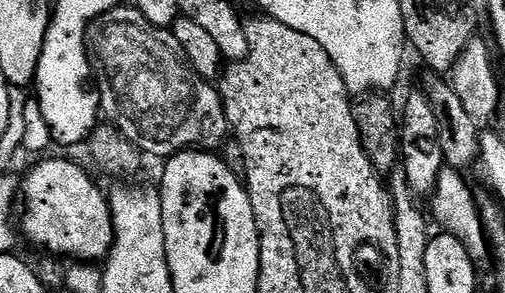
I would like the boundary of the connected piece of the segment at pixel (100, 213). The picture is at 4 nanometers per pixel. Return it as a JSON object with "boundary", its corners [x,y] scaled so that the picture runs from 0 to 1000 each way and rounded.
{"boundary":[[[85,546],[53,604],[46,601],[42,614],[42,703],[46,689],[46,785],[42,792],[53,802],[53,819],[61,833],[71,833],[73,843],[85,846],[77,853],[91,853],[95,863],[107,867],[119,881],[145,877],[156,894],[196,894],[220,863],[220,843],[228,823],[228,788],[224,785],[224,744],[220,741],[220,703],[208,655],[202,655],[192,631],[180,618],[180,601],[156,560],[147,560],[141,546]]]}

